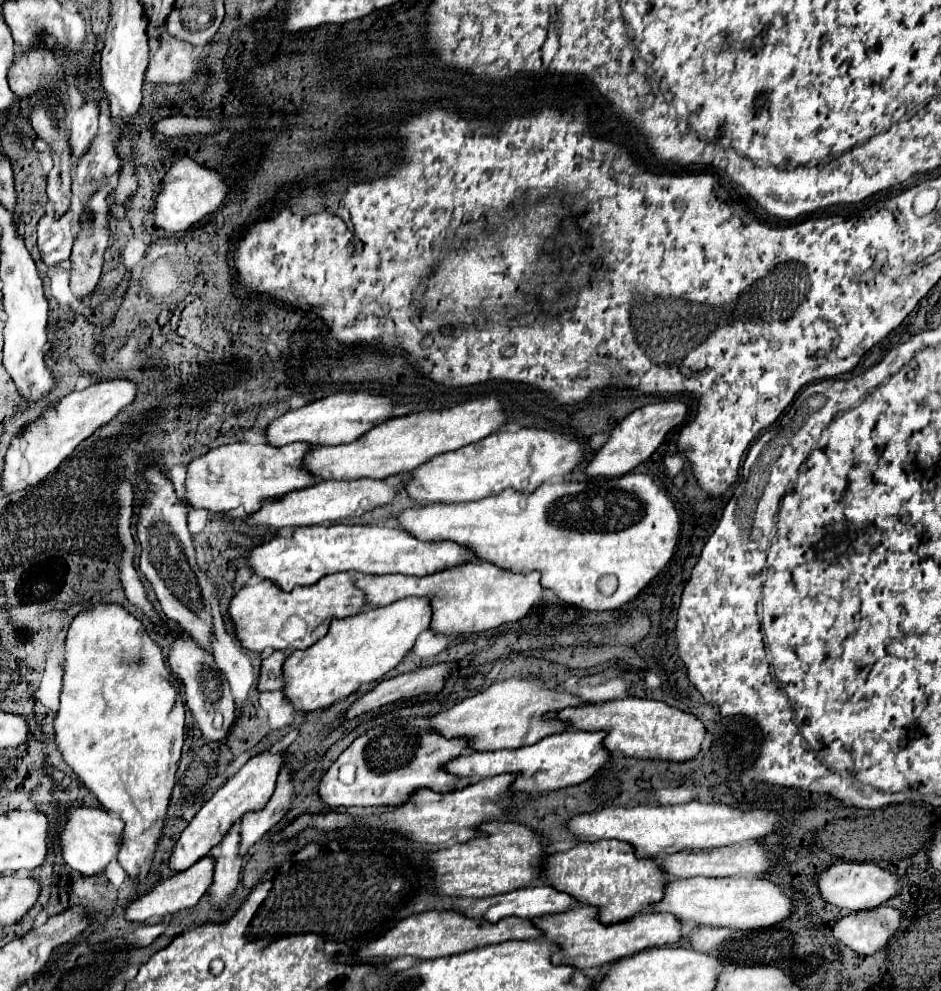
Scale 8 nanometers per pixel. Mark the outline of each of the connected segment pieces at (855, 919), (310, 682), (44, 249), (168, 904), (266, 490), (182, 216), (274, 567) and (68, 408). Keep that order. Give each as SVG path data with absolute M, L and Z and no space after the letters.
M878 907L850 913L840 919L832 933L838 941L860 955L874 955L888 947L890 939L900 933L902 911L896 907Z
M404 597L390 605L368 607L354 617L332 621L320 641L288 655L284 663L284 695L300 711L330 707L340 697L352 695L362 683L374 683L394 669L414 647L416 637L430 629L430 619L428 597Z
M68 209L60 219L56 219L52 211L48 211L38 221L38 249L46 265L58 265L70 259L74 245L72 219L74 211Z
M202 857L200 861L196 861L188 871L182 871L178 875L174 875L172 879L160 881L152 891L148 891L146 895L138 897L134 903L130 903L130 907L126 909L126 919L130 921L148 921L152 917L158 915L172 915L180 909L190 909L198 903L198 899L206 893L206 889L212 883L212 873L214 873L214 859L212 857Z
M232 443L210 449L206 455L188 465L186 501L194 507L212 513L244 507L246 513L256 513L266 501L282 499L284 495L316 483L316 477L304 469L304 457L312 451L308 443L292 443L274 447L270 443Z
M184 157L180 161L174 161L168 169L166 177L162 179L160 193L156 197L156 227L168 231L168 233L180 233L188 231L192 225L202 221L204 217L216 213L226 197L228 197L228 177L216 169L198 165L196 161Z
M322 525L298 527L292 537L274 537L256 547L250 555L250 567L254 573L274 581L284 591L292 591L298 585L316 583L318 579L340 571L372 575L430 575L470 561L476 561L476 555L466 545L458 545L454 541L420 541L400 527L390 529L380 525L332 525L328 529Z
M106 379L84 387L82 391L72 391L66 395L56 409L48 409L40 419L28 423L22 435L14 437L6 451L6 465L2 473L2 489L6 493L20 491L28 485L36 485L50 471L54 471L84 439L88 439L96 429L110 423L122 407L128 407L138 395L138 385L130 379Z

